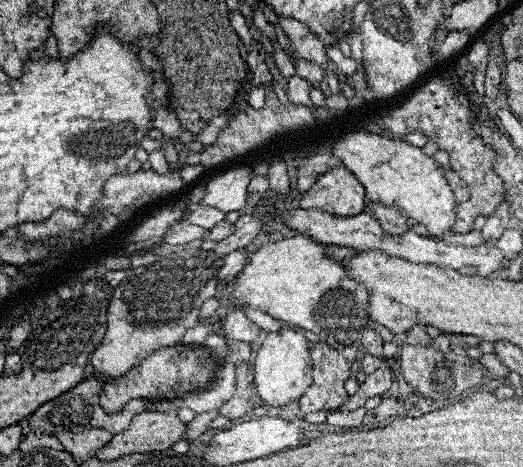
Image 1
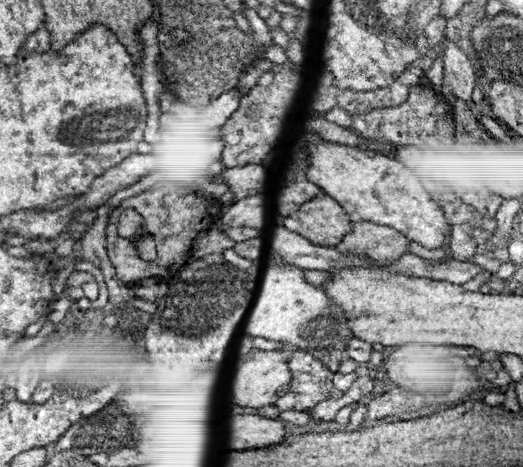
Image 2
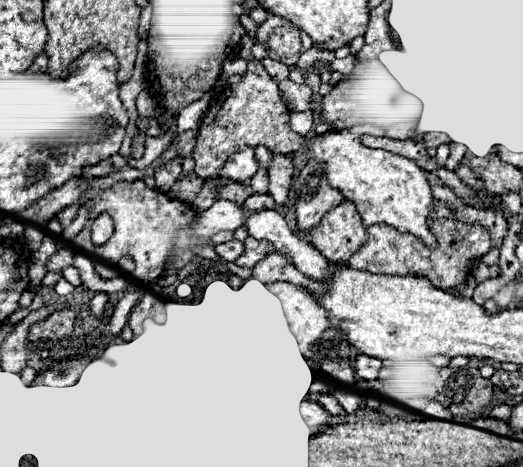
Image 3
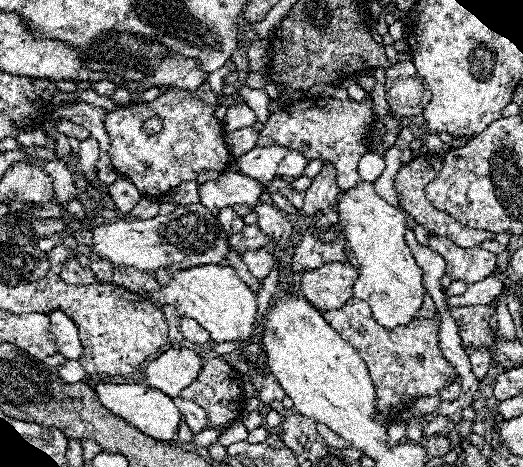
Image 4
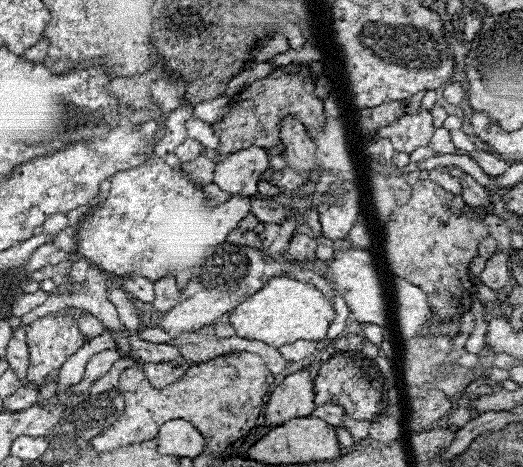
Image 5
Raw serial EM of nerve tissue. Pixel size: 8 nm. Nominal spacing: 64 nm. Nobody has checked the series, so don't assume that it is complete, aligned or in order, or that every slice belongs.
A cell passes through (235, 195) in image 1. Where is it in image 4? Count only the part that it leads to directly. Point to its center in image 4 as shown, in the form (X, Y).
(231, 188)

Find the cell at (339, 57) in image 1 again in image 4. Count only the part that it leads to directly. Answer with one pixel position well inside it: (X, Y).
(436, 147)

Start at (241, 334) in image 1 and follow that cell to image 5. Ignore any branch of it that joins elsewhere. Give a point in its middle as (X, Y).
(299, 350)

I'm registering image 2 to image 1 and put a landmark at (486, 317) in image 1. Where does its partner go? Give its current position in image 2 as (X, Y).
(487, 328)

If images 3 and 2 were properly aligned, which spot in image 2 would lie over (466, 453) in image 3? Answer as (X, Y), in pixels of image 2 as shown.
(444, 454)

